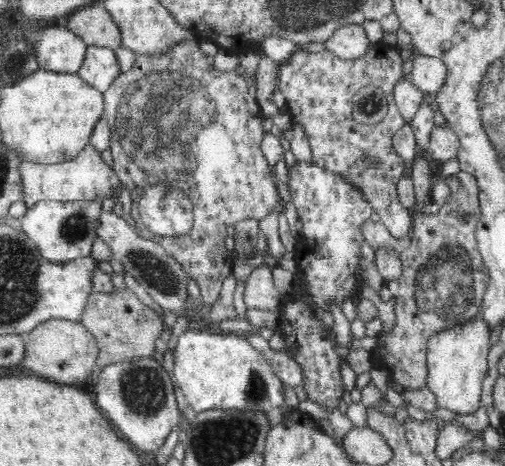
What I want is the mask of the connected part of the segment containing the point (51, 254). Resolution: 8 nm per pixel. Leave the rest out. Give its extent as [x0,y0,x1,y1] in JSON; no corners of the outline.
[19,200,102,263]

